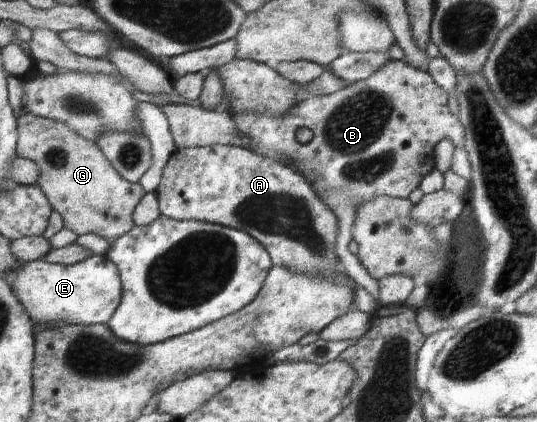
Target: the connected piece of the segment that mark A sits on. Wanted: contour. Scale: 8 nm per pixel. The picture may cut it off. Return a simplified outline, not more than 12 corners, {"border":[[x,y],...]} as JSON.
{"border":[[238,146],[176,149],[160,214],[246,232],[336,282],[336,214],[298,170]]}

